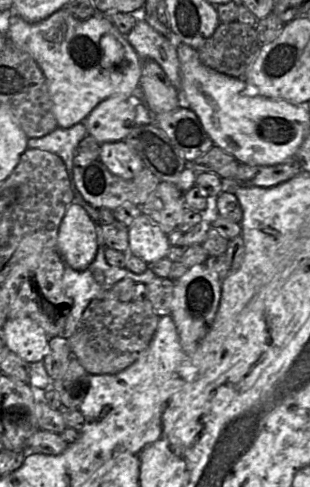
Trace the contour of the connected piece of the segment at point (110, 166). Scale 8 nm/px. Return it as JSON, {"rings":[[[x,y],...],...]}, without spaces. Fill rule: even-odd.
{"rings":[[[124,141],[102,143],[99,158],[110,172],[126,180],[134,178],[146,167]]]}

